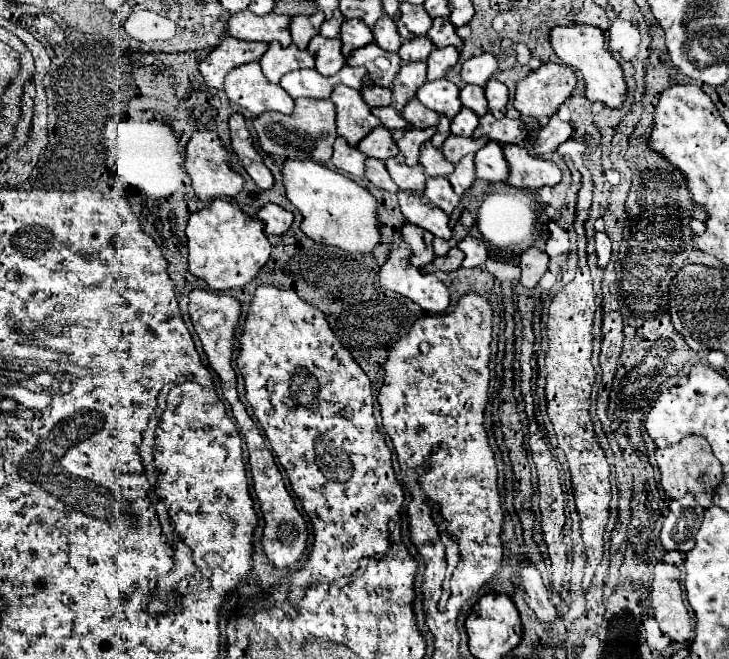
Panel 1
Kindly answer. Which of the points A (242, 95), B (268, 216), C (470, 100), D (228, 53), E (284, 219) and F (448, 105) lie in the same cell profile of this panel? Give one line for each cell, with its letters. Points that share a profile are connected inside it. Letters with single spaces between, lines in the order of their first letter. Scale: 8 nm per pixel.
A
B E
C
D
F

